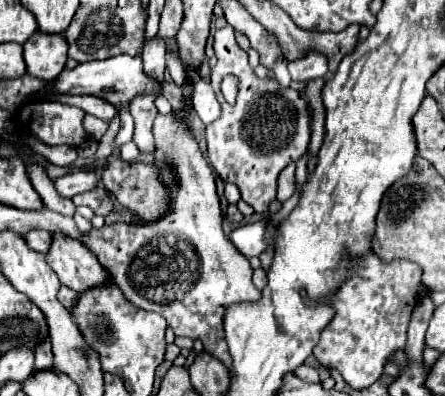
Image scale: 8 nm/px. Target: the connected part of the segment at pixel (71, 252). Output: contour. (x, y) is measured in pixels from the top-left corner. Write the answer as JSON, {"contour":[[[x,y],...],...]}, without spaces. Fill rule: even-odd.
{"contour":[[[53,234],[53,238],[55,242],[47,254],[47,264],[63,286],[83,294],[85,290],[111,282],[111,276],[99,266],[95,254],[91,254],[87,246],[73,238],[63,238],[63,234]]]}

